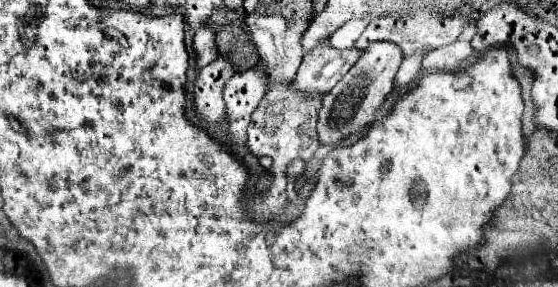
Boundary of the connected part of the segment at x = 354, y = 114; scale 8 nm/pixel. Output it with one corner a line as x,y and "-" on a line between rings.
389,40
373,42
365,54
357,60
357,64
339,80
339,84
325,96
323,108
319,112
319,140
323,144
337,144
341,138
355,134
357,130
369,126
375,118
377,108
385,100
385,96
393,90
395,74
403,62
403,50

